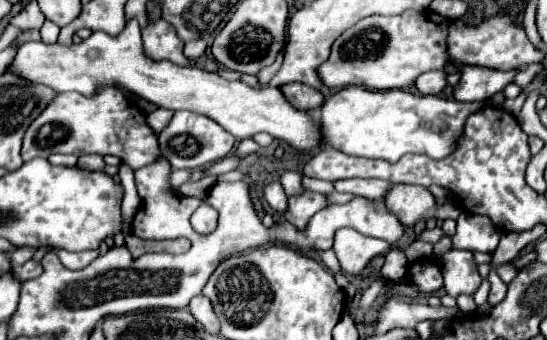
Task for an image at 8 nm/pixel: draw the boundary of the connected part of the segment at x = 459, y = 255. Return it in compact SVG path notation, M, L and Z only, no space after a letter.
M451 248L441 256L441 270L445 278L445 292L453 298L467 294L473 296L481 286L481 276L473 260L473 252Z

